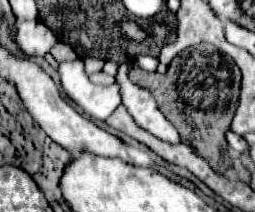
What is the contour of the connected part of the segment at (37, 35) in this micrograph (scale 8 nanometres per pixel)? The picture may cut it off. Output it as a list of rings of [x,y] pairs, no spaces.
[[[40,20],[34,22],[18,22],[16,44],[20,52],[28,58],[38,58],[50,52],[50,48],[58,42],[54,32]]]

